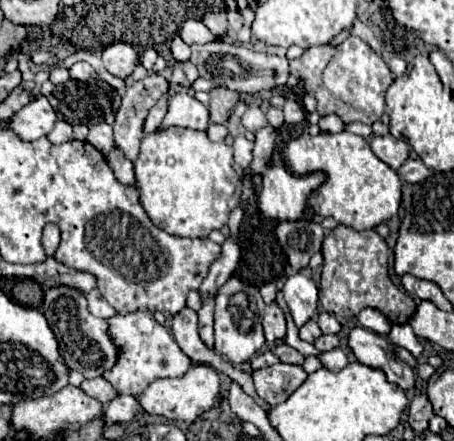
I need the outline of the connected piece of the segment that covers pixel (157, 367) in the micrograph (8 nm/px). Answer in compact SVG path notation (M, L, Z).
M149 310L131 312L125 316L117 314L109 318L107 324L107 334L111 334L111 340L115 342L115 346L119 346L119 358L117 364L107 370L107 374L103 374L103 378L109 380L119 394L131 394L137 398L153 380L181 378L191 368L191 360L181 352L169 330L155 322Z

